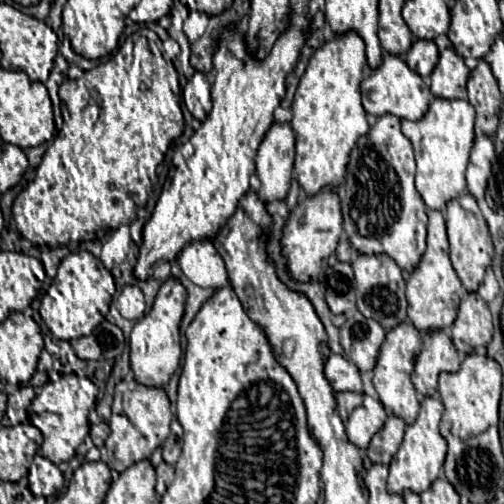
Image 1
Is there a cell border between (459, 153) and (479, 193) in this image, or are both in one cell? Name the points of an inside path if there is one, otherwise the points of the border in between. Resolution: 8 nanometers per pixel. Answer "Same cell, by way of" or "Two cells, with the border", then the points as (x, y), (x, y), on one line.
Two cells, with the border (467, 191), (465, 173), (470, 161), (470, 154), (475, 142), (477, 131)

